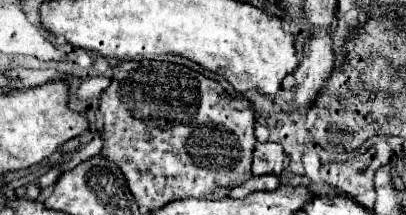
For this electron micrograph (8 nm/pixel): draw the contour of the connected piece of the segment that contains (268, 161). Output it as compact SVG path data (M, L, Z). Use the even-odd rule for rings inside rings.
M258 144L254 150L254 162L252 162L252 174L262 176L262 174L276 174L280 176L284 170L284 148L280 144Z

